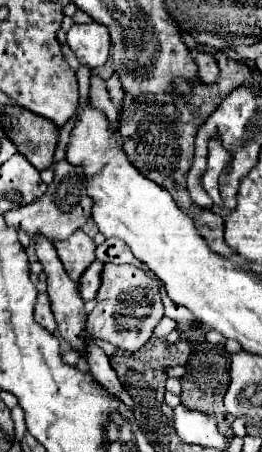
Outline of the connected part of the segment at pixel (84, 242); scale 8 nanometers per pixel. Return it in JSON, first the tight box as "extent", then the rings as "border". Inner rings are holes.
{"extent":[55,230,95,282],"border":[[[77,230],[63,242],[55,242],[55,250],[57,250],[59,260],[65,266],[65,272],[75,282],[79,280],[83,270],[95,260],[95,254],[93,254],[95,244],[83,230]]]}

